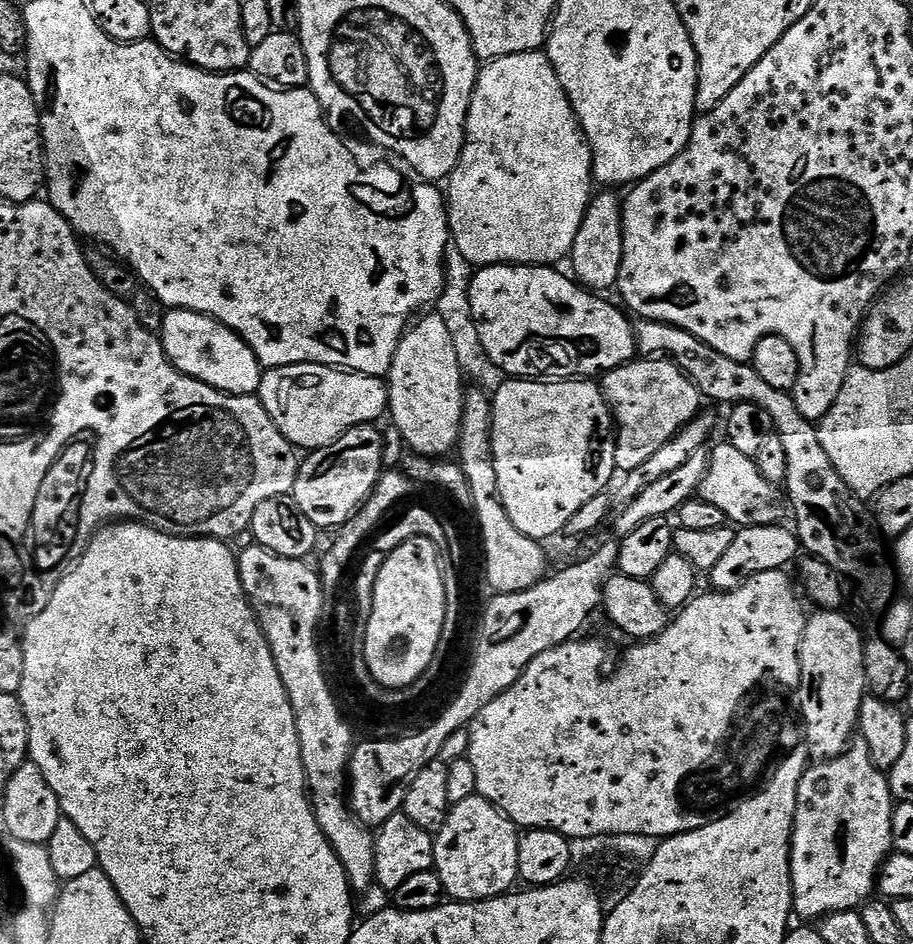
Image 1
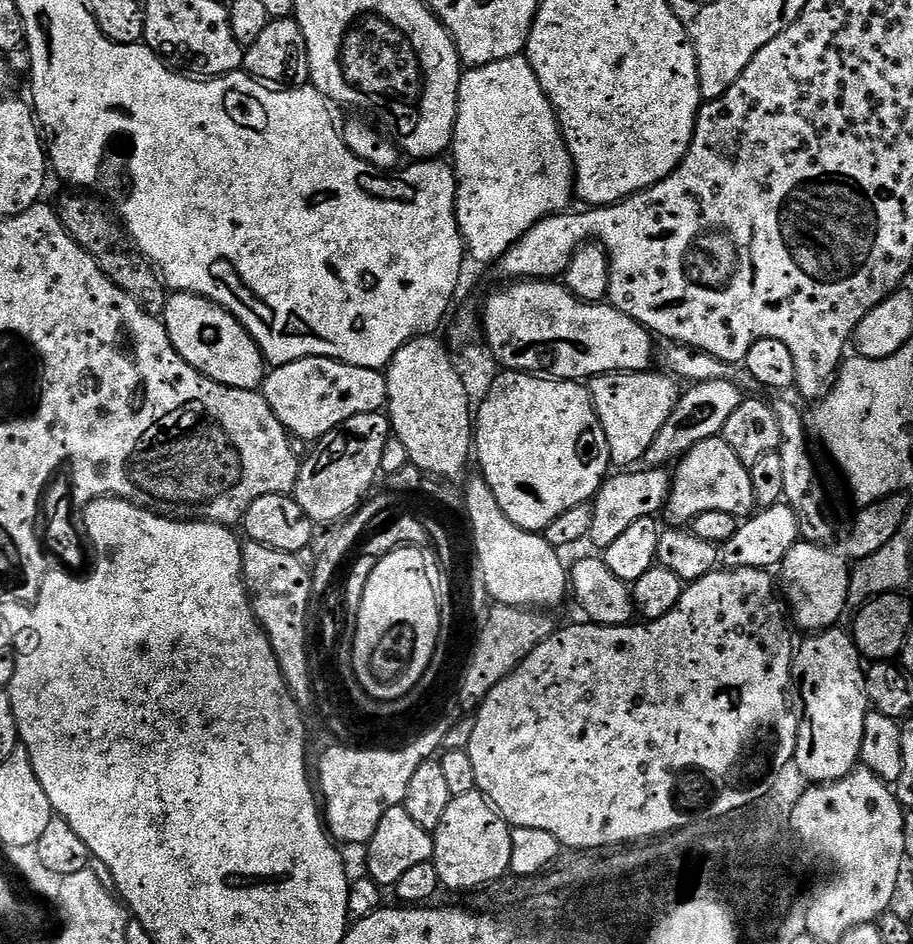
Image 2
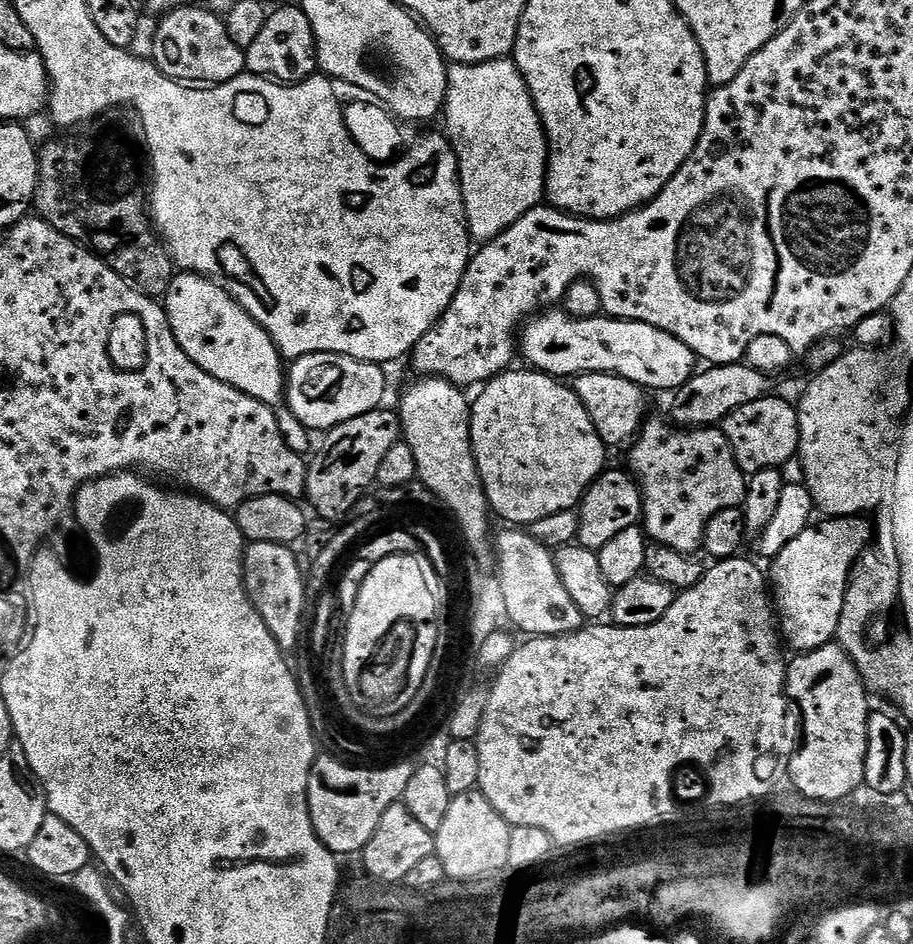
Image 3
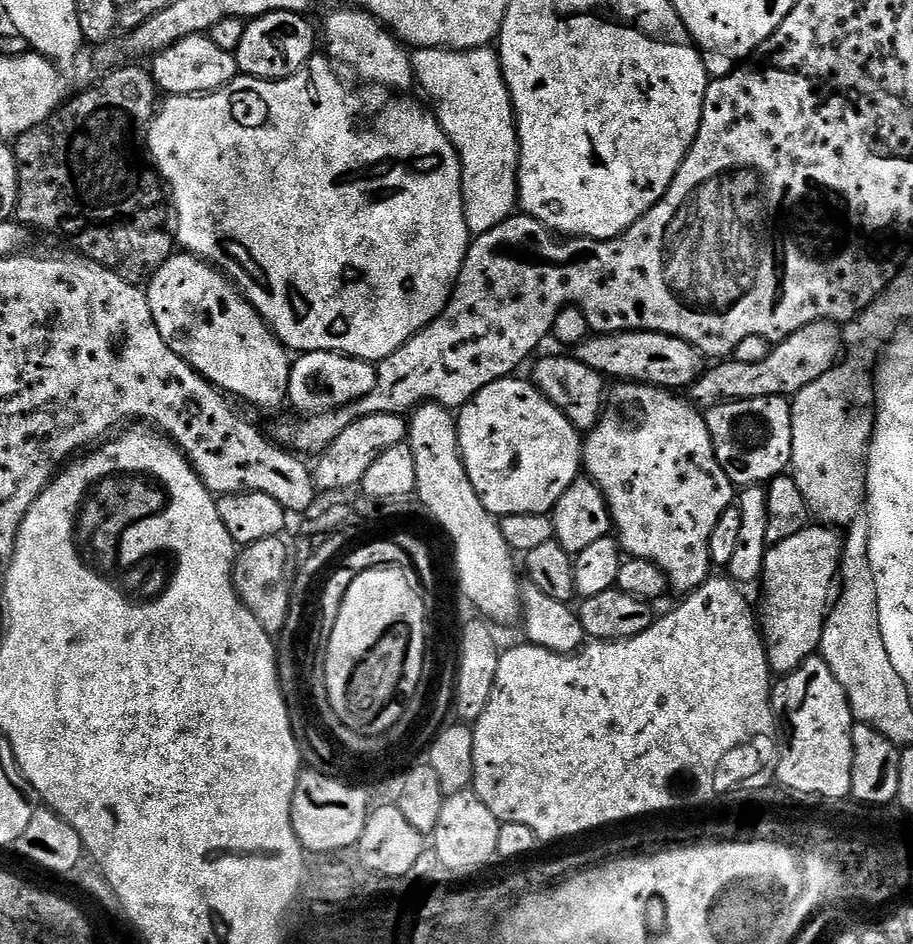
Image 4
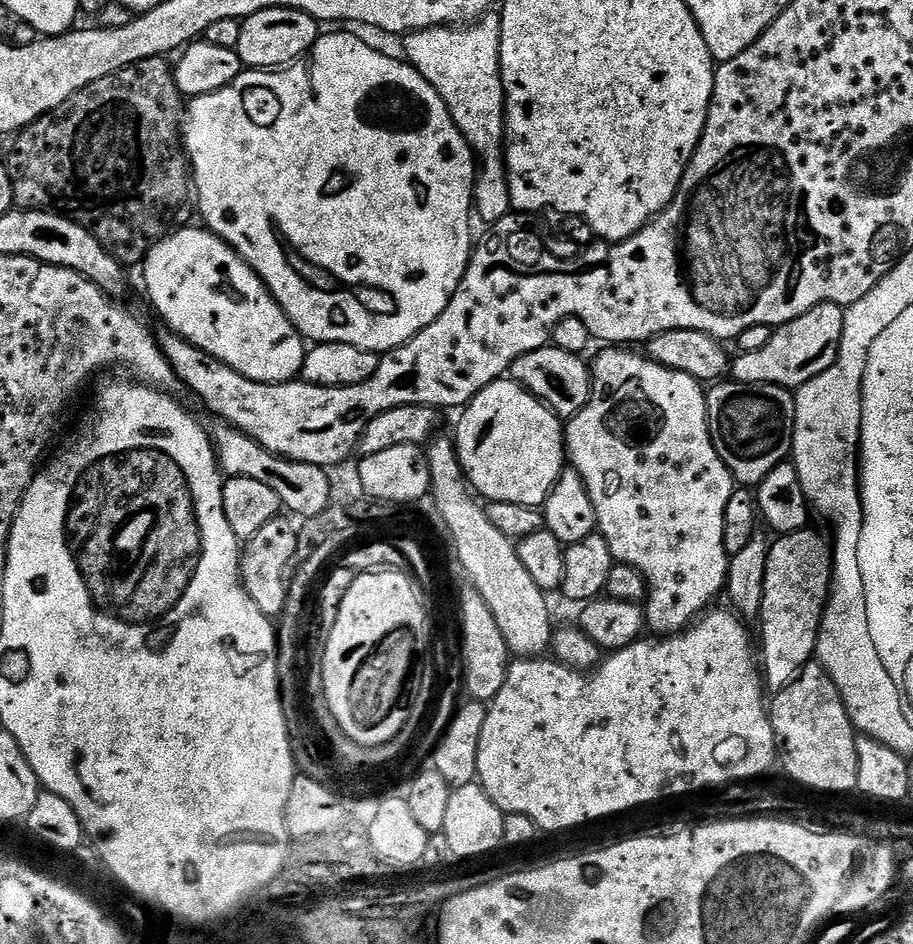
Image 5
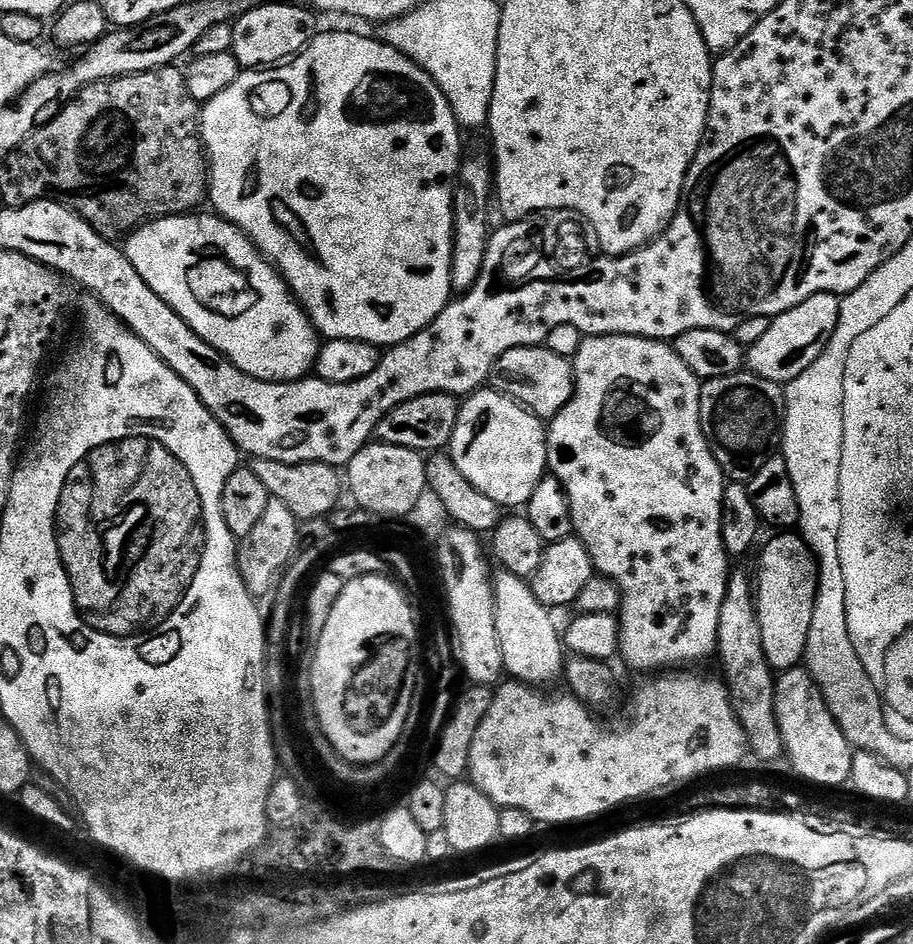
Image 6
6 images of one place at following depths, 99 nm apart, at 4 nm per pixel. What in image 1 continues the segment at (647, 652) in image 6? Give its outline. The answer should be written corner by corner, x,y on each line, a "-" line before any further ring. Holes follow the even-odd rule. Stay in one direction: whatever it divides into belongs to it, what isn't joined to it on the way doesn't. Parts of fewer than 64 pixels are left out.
727,442
713,447
711,454
708,473
698,493
699,499
710,502
710,506
718,506
718,510
722,510
722,514
726,514
728,521
737,529
770,526
785,519
785,493
777,485
762,478
762,470
758,470
753,457
734,450
734,446

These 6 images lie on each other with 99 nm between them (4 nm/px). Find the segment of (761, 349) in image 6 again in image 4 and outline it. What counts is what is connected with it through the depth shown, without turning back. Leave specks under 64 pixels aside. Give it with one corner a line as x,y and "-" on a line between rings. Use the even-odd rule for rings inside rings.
815,320
802,330
783,337
762,362
738,362
724,358
701,372
700,377
690,386
690,399
701,409
713,408
724,400
745,400
763,396
787,396
801,392
814,378
822,378
826,370
838,363
844,348
844,334
841,325
834,320
-
780,344
780,345
779,345
-
712,368
712,369
711,369
-
692,392
692,393
691,393

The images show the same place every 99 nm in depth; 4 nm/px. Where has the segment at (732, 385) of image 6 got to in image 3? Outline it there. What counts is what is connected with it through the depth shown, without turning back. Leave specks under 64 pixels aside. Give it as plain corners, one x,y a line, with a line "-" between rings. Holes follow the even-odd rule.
769,394
742,406
722,421
722,431
734,450
736,465
746,474
771,468
783,469
788,459
800,451
800,427
796,417
796,404

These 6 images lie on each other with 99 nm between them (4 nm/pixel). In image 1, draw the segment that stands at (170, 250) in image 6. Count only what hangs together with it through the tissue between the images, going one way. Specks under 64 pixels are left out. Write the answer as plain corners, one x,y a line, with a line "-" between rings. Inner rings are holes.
174,308
165,311
164,325
158,333
160,342
164,346
164,352
168,355
168,361
182,374
186,374
195,380
206,382
206,386
214,386
220,392
234,394
235,396
255,396
260,390
260,377
262,365
254,350
234,330
230,330
222,322
210,318
206,314
198,314
190,310

